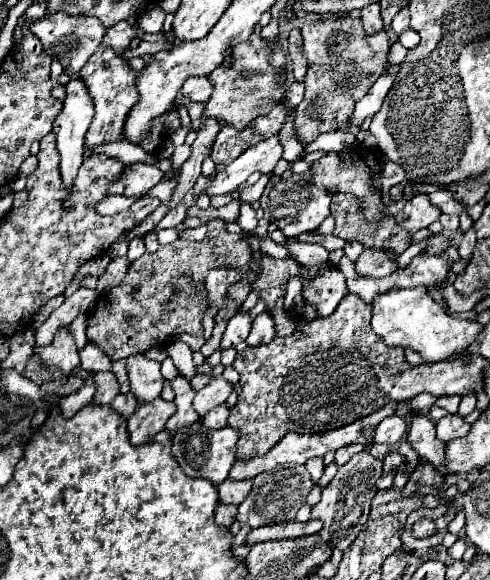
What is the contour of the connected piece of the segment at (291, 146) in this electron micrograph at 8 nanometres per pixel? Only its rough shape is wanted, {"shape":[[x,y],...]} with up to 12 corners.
{"shape":[[287,102],[287,124],[279,132],[283,160],[303,158],[305,144],[293,138],[293,114]]}

